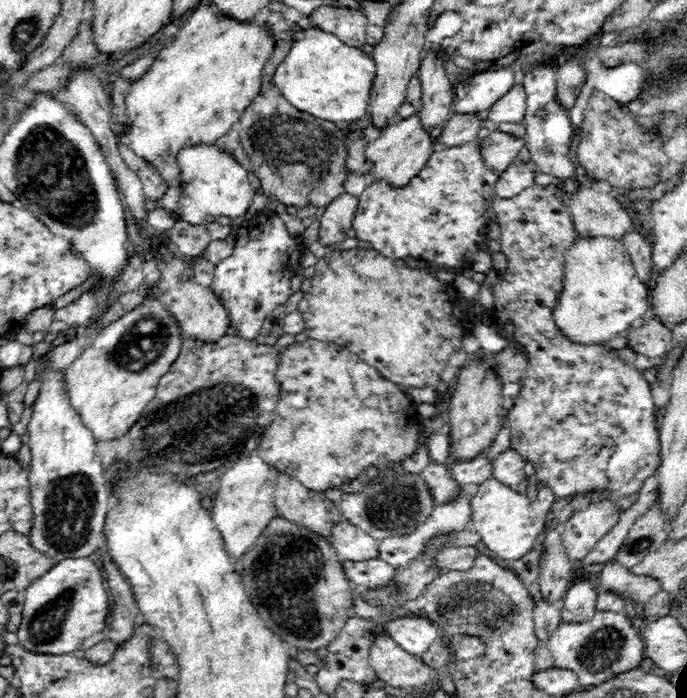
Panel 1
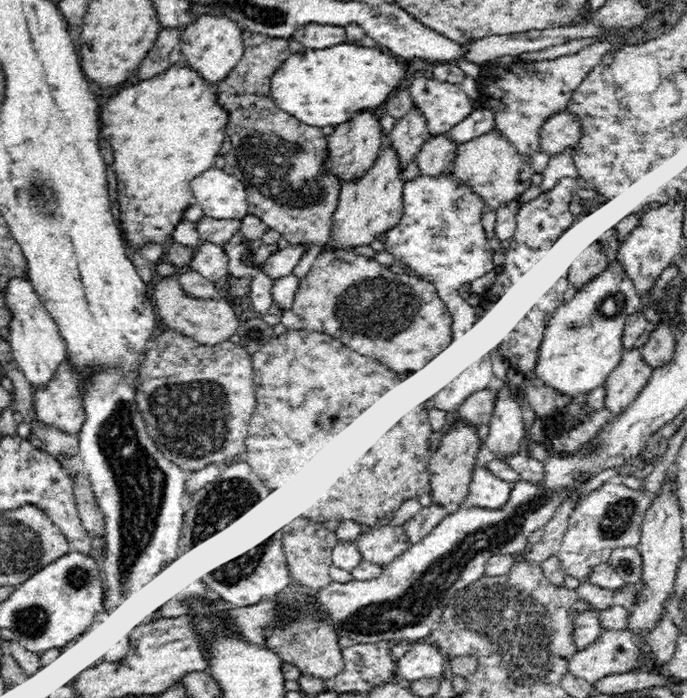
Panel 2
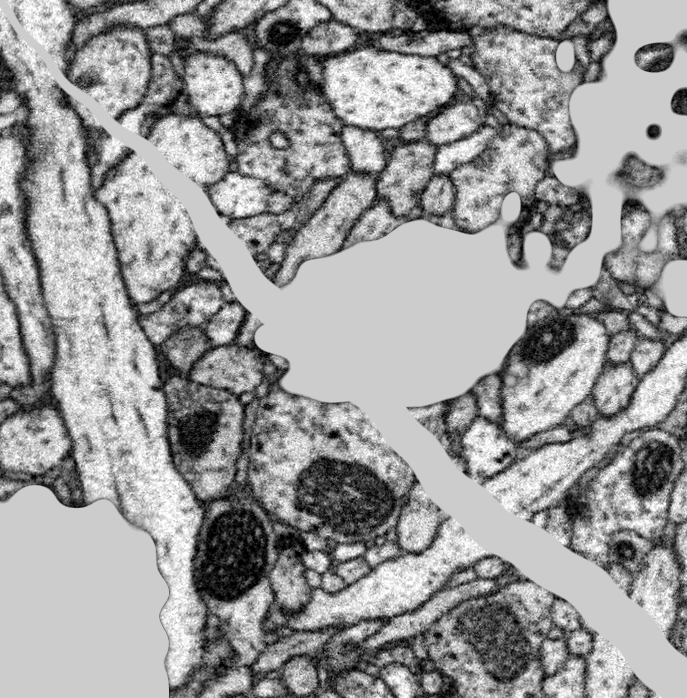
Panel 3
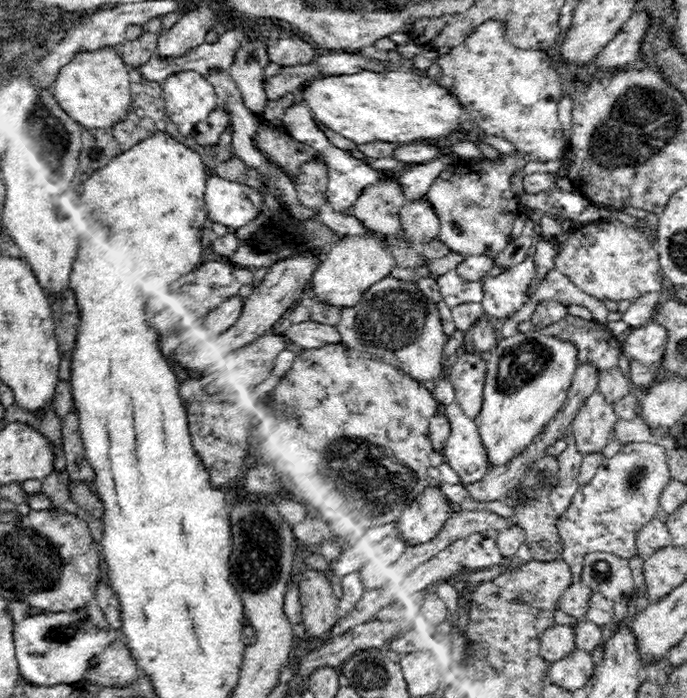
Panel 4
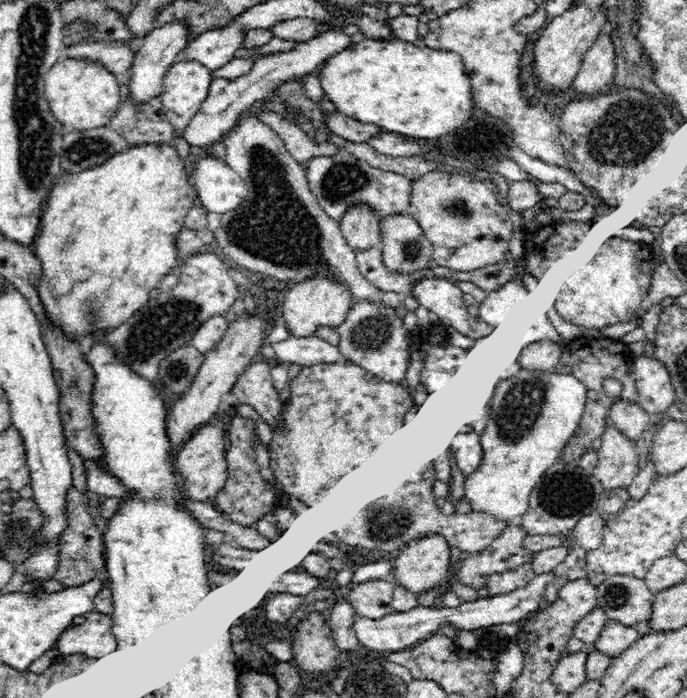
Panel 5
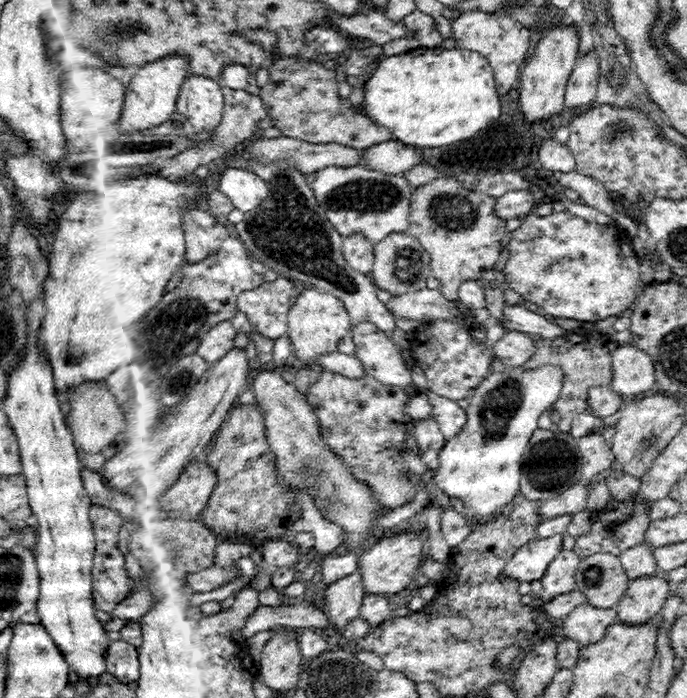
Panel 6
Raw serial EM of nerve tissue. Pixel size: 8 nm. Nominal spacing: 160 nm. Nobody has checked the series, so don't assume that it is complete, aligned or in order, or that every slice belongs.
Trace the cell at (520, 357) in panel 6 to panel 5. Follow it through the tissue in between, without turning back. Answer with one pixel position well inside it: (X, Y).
(541, 356)

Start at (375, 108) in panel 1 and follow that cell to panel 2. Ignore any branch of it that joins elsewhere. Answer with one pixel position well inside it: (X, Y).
(354, 148)

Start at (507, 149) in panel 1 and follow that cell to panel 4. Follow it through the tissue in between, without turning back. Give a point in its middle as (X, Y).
(475, 203)

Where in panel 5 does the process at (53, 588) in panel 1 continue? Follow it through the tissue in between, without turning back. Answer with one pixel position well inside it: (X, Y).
(25, 624)

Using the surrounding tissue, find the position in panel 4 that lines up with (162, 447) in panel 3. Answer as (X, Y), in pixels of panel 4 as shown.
(173, 430)

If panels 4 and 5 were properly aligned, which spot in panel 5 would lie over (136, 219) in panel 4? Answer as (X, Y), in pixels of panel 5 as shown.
(119, 212)

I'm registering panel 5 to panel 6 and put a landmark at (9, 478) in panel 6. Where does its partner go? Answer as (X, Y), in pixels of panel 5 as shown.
(0, 451)

